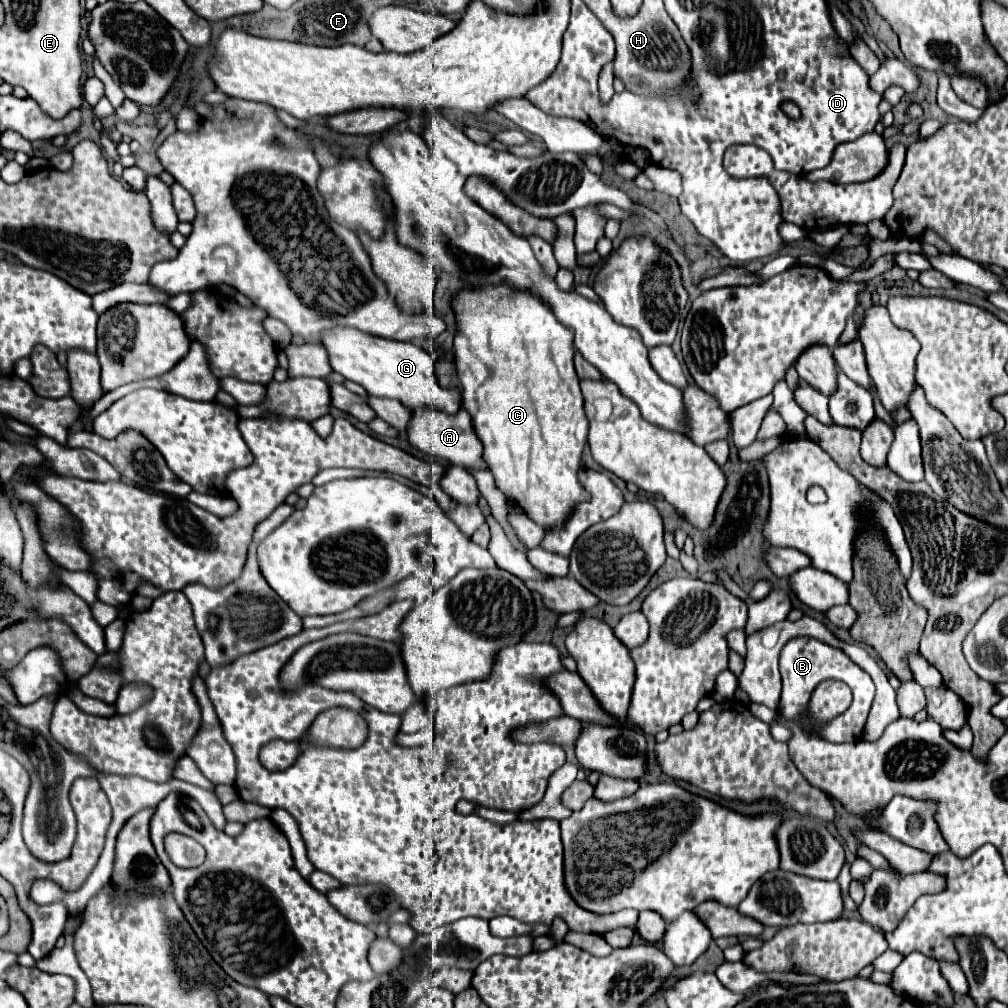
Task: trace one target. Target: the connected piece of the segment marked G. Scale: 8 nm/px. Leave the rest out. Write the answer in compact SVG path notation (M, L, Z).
M336 327L322 333L322 345L328 351L330 367L348 381L362 385L370 395L398 399L408 409L416 409L420 405L444 409L448 413L456 413L456 409L460 409L458 389L448 391L440 387L432 369L432 355L414 343L380 339L352 327Z

